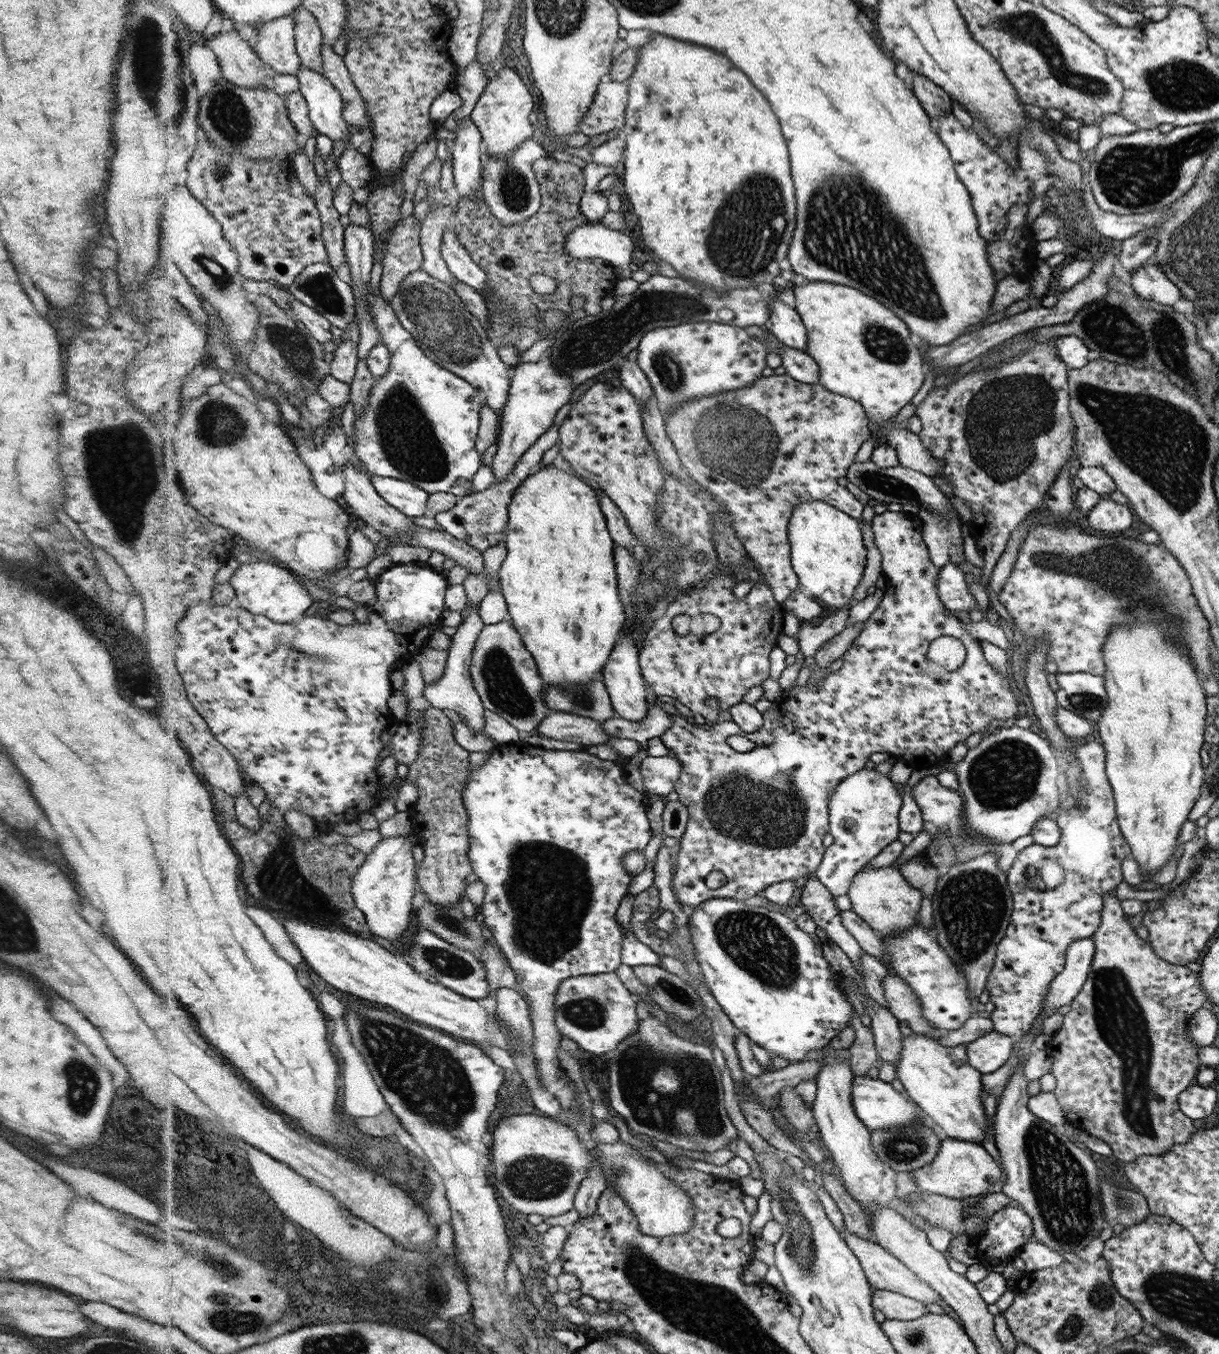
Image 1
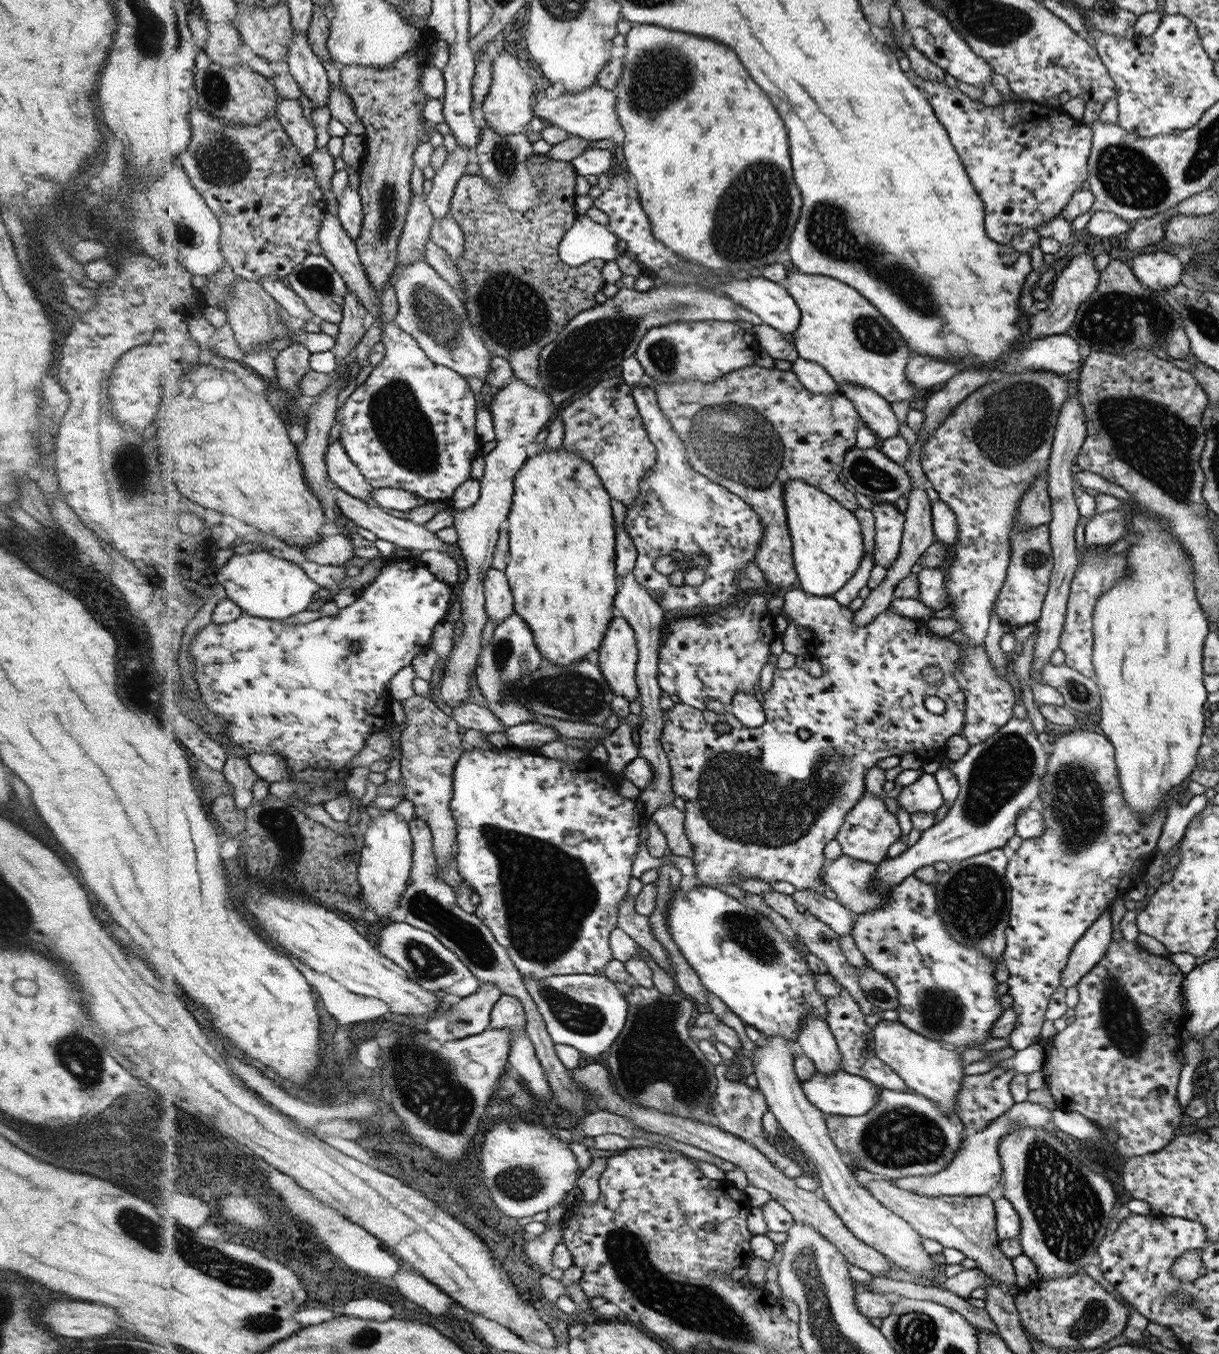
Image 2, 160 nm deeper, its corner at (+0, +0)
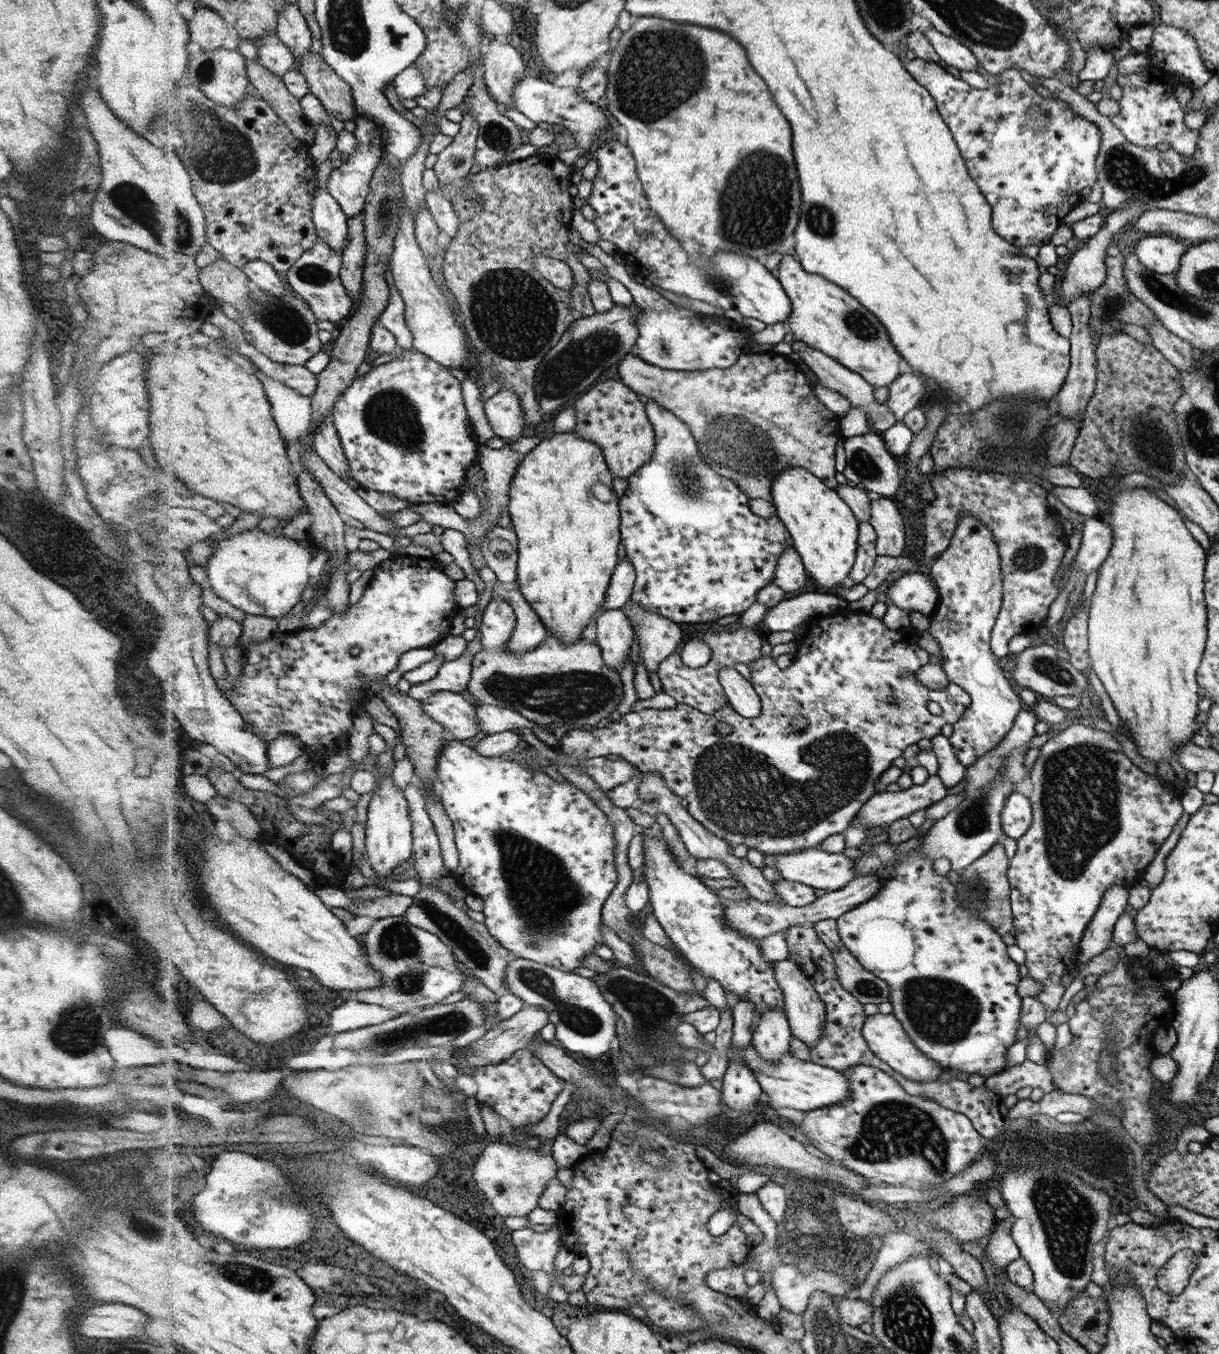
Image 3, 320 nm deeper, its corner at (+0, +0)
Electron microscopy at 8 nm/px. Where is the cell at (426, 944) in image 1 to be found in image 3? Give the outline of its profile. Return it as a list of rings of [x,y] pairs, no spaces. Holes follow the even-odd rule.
[[[406,915],[377,920],[366,935],[365,941],[369,963],[382,973],[383,985],[364,990],[344,989],[339,992],[340,1002],[363,1000],[387,1006],[403,1014],[412,1006],[436,1005],[462,988],[464,972],[458,969],[452,952],[441,943],[438,936],[414,926]]]

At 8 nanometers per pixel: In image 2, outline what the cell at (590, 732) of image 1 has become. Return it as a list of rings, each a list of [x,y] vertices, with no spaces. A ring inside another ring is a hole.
[[[530,722],[508,727],[505,735],[510,747],[526,750],[536,750],[546,743],[559,741],[560,739],[560,733],[554,731],[552,727]]]

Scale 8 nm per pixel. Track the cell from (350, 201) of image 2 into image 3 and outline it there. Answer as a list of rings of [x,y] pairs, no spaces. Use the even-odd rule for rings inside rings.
[[[360,116],[356,120],[357,129],[355,135],[359,137],[359,145],[357,151],[350,156],[347,163],[342,164],[340,168],[334,169],[332,178],[330,178],[330,192],[340,206],[344,208],[344,212],[351,218],[360,218],[366,211],[366,205],[369,204],[368,198],[372,193],[372,181],[374,181],[374,172],[381,166],[383,162],[383,154],[386,152],[386,141],[383,129],[378,122]]]

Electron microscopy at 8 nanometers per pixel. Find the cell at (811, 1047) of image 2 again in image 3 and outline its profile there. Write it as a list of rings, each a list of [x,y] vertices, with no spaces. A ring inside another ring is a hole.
[[[790,958],[778,961],[775,964],[775,979],[783,989],[784,1008],[788,1022],[791,1025],[791,1033],[798,1037],[809,1047],[820,1038],[824,1023],[826,1022],[824,1002],[814,990],[808,977],[798,968],[798,965]]]

